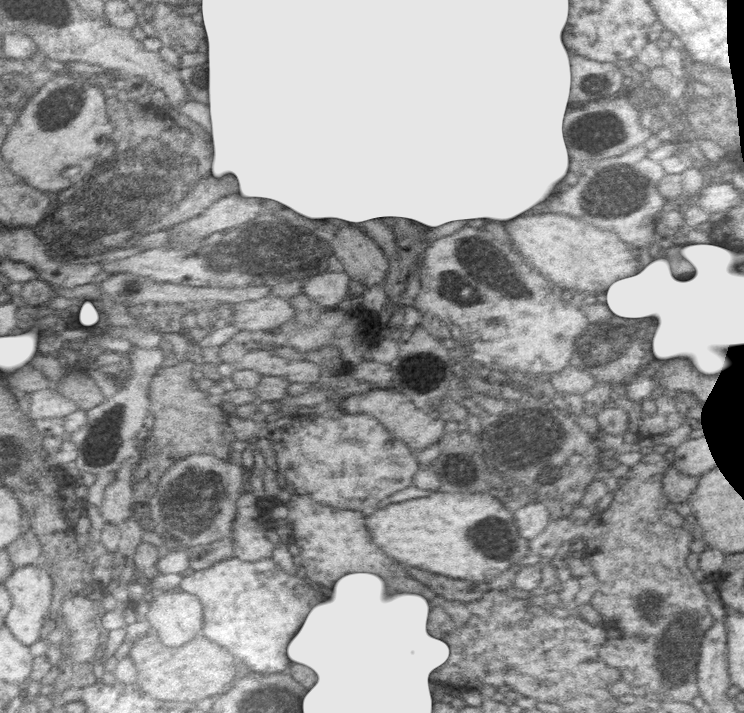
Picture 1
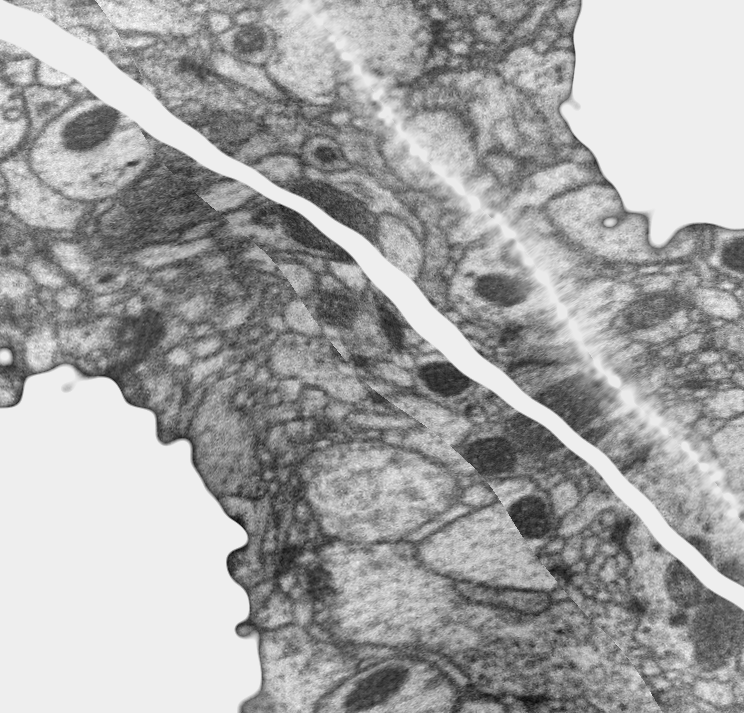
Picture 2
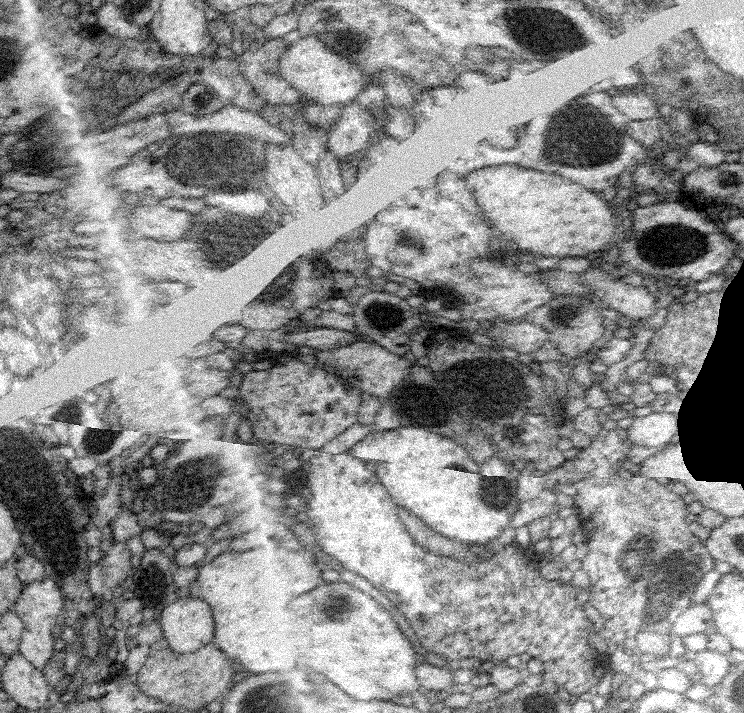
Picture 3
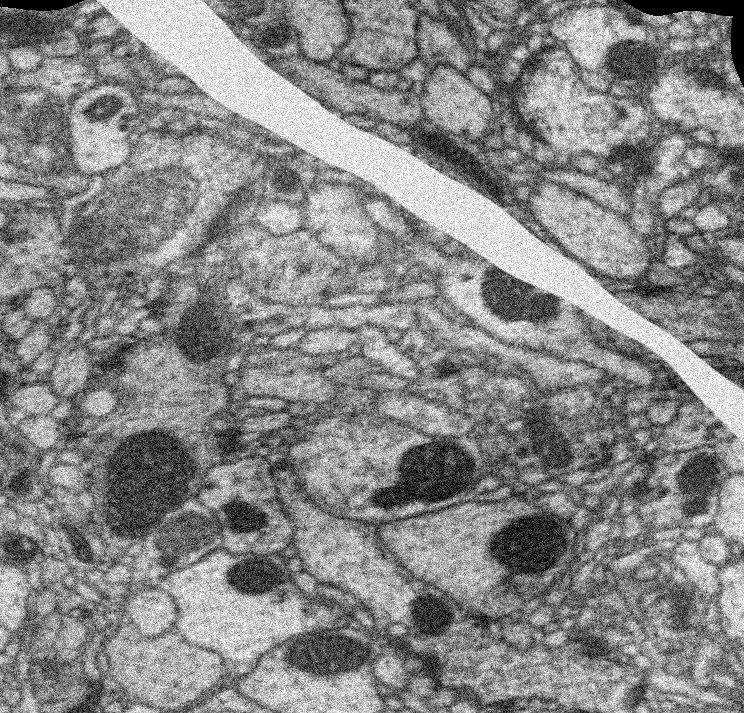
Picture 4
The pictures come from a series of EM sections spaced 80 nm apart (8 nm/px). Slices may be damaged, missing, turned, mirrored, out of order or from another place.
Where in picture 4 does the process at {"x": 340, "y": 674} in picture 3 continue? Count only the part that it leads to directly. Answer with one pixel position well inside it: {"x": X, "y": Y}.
{"x": 327, "y": 675}

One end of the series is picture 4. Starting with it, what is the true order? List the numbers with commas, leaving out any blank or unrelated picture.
4, 1, 2, 3

